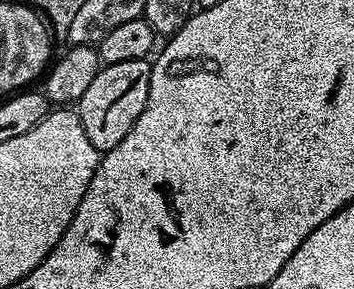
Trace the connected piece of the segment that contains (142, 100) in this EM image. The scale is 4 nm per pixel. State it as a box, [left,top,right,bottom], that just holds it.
[77,58,152,152]

